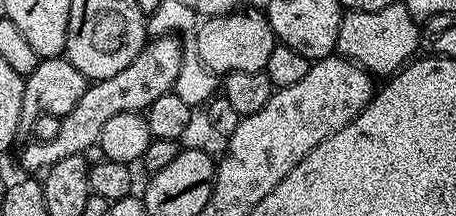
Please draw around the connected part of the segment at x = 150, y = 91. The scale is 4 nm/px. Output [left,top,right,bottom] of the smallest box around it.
[18,34,184,174]

